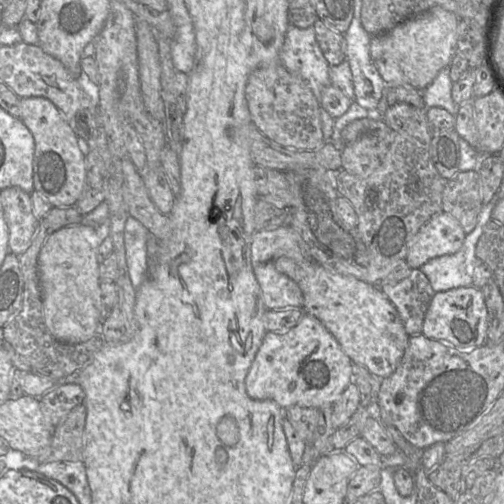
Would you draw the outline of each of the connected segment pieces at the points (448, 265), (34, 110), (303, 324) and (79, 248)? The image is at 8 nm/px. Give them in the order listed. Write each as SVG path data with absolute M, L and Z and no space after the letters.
M497 201L483 205L478 222L472 232L466 234L462 247L454 254L432 258L420 267L435 292L472 286L476 244L485 224L491 220L491 212Z
M43 97L20 98L20 119L34 137L35 151L33 158L34 191L41 194L52 207L75 206L86 187L86 154L79 146L79 139L64 119L60 110L48 99Z
M305 313L300 321L292 328L286 331L270 331L267 332L263 342L257 351L252 364L248 370L245 378L245 388L247 394L255 400L271 400L278 404L283 409L298 405L301 407L317 407L317 406L331 406L333 405L342 395L344 390L352 382L352 366L351 359L343 351L341 345L336 338L329 332L329 330L323 325L323 323L316 317Z
M78 224L74 226L68 226L61 228L55 232L53 232L44 242L38 257L38 268L39 268L39 280L42 291L43 298L43 309L44 309L44 318L46 326L51 333L51 335L64 343L67 344L80 344L91 339L95 334L100 332L101 327L101 318L100 318L100 275L99 275L99 266L100 262L98 260L98 249L100 244L104 239L101 238L101 235L96 233L95 226L88 226L83 224Z

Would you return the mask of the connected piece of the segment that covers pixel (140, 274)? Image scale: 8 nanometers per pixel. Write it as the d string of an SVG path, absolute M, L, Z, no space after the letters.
M129 217L124 229L127 270L132 285L138 289L149 274L147 253L148 230L136 219Z

